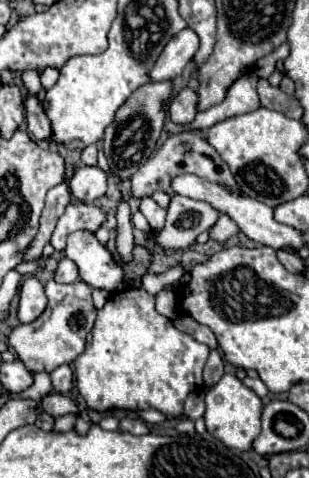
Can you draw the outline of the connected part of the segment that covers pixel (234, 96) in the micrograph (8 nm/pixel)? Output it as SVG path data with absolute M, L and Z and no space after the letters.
M244 73L240 75L228 89L226 97L222 103L206 109L204 113L198 113L196 119L188 125L184 125L186 131L200 131L200 129L208 129L218 121L224 121L228 117L240 115L240 113L248 113L260 107L260 99L256 93L256 81L258 77L254 73Z

